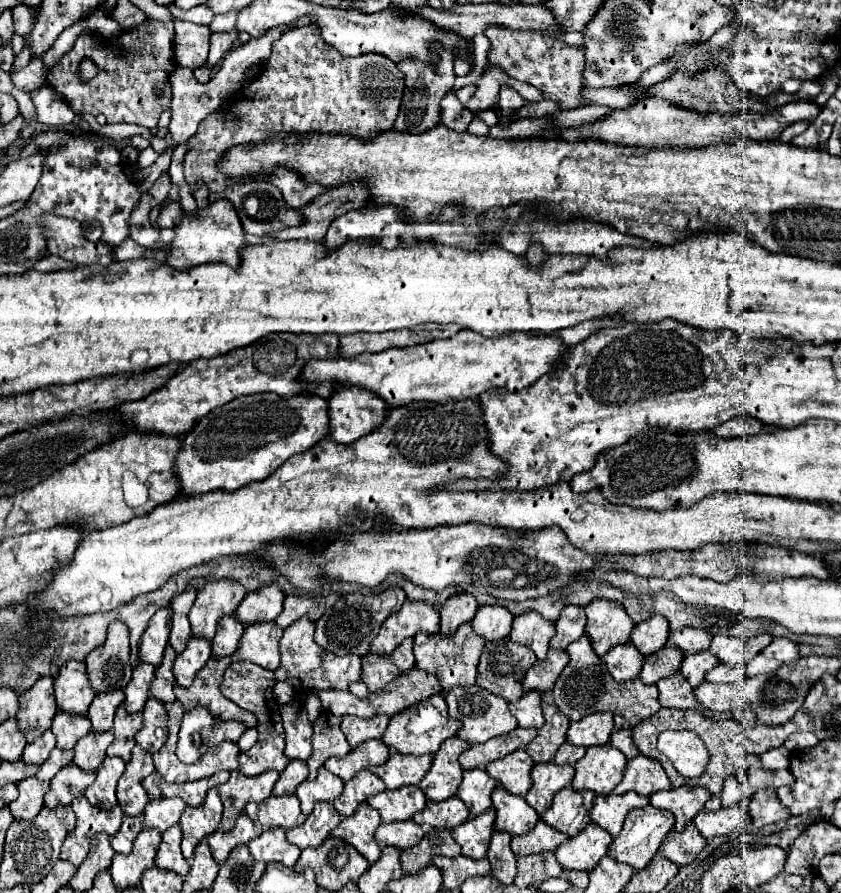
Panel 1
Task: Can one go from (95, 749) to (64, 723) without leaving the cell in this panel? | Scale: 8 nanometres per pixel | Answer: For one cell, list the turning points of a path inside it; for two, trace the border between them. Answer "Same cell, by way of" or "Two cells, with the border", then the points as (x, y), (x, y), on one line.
Two cells, with the border (73, 749), (75, 747), (75, 744), (81, 738), (83, 738), (83, 736), (87, 736), (87, 734), (89, 734), (89, 732), (92, 731)

